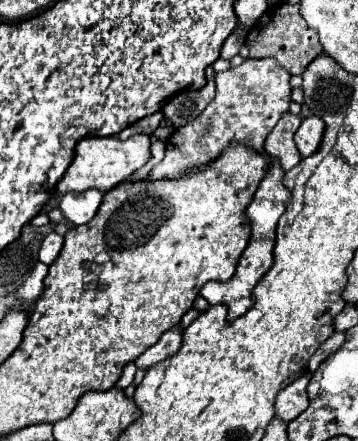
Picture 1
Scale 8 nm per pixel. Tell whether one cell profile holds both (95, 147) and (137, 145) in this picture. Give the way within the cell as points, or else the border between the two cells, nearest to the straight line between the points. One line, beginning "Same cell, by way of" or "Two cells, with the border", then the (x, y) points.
Same cell, by way of (109, 142)

